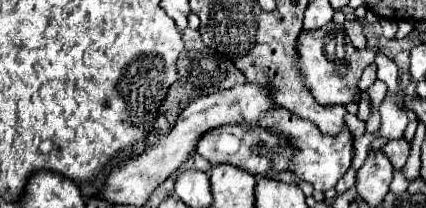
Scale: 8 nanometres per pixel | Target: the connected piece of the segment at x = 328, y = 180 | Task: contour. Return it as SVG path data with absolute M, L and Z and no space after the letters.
M276 109L266 113L258 125L266 127L272 133L280 133L286 135L286 139L290 141L290 145L296 149L294 153L294 163L290 165L290 171L294 175L298 175L302 181L308 181L314 185L314 189L318 191L328 191L334 189L334 185L338 183L338 179L350 169L352 165L352 135L348 129L344 129L338 137L326 137L322 135L316 125L312 125L310 121L304 121L296 115L290 115L286 109Z

